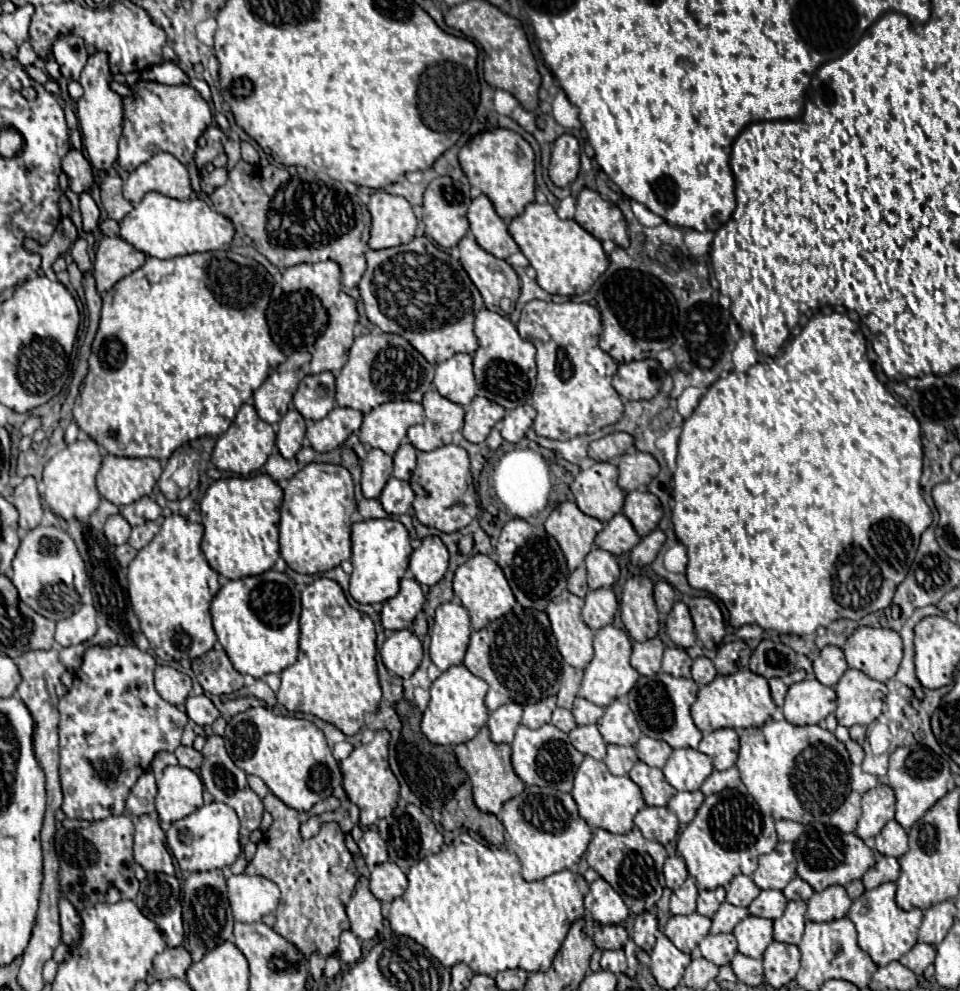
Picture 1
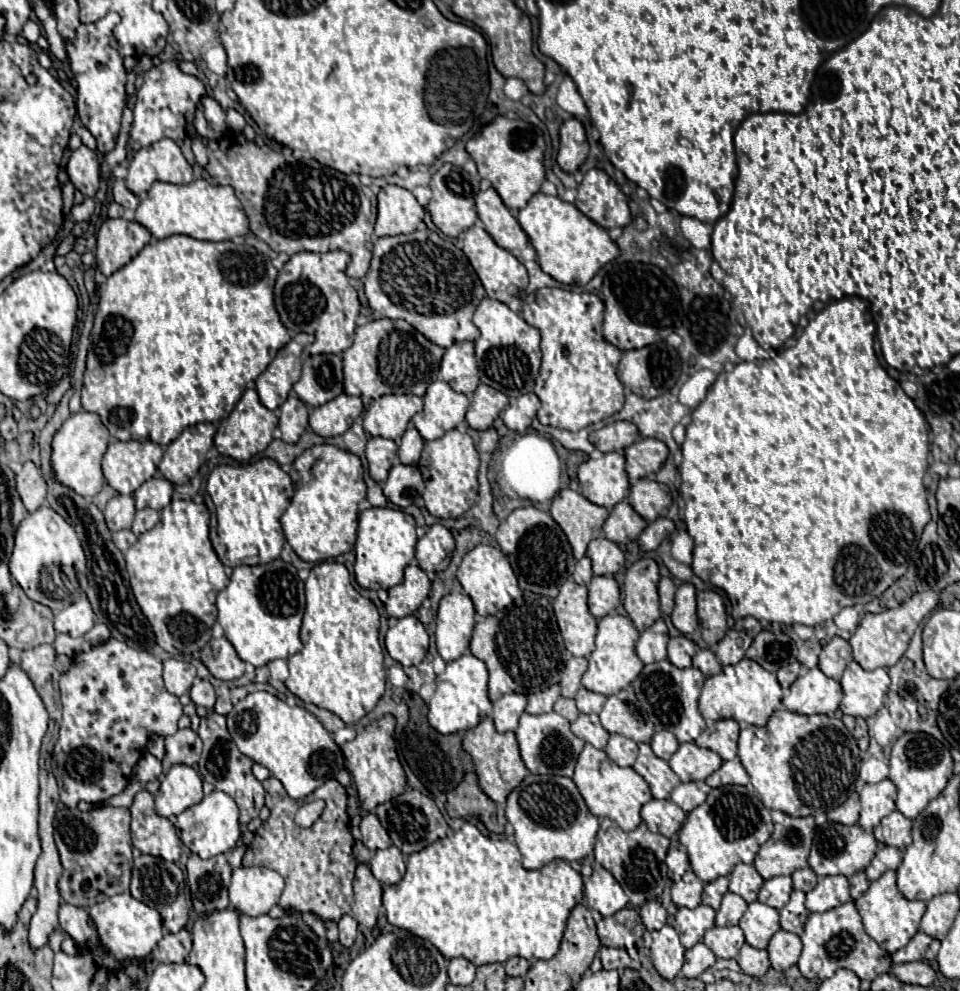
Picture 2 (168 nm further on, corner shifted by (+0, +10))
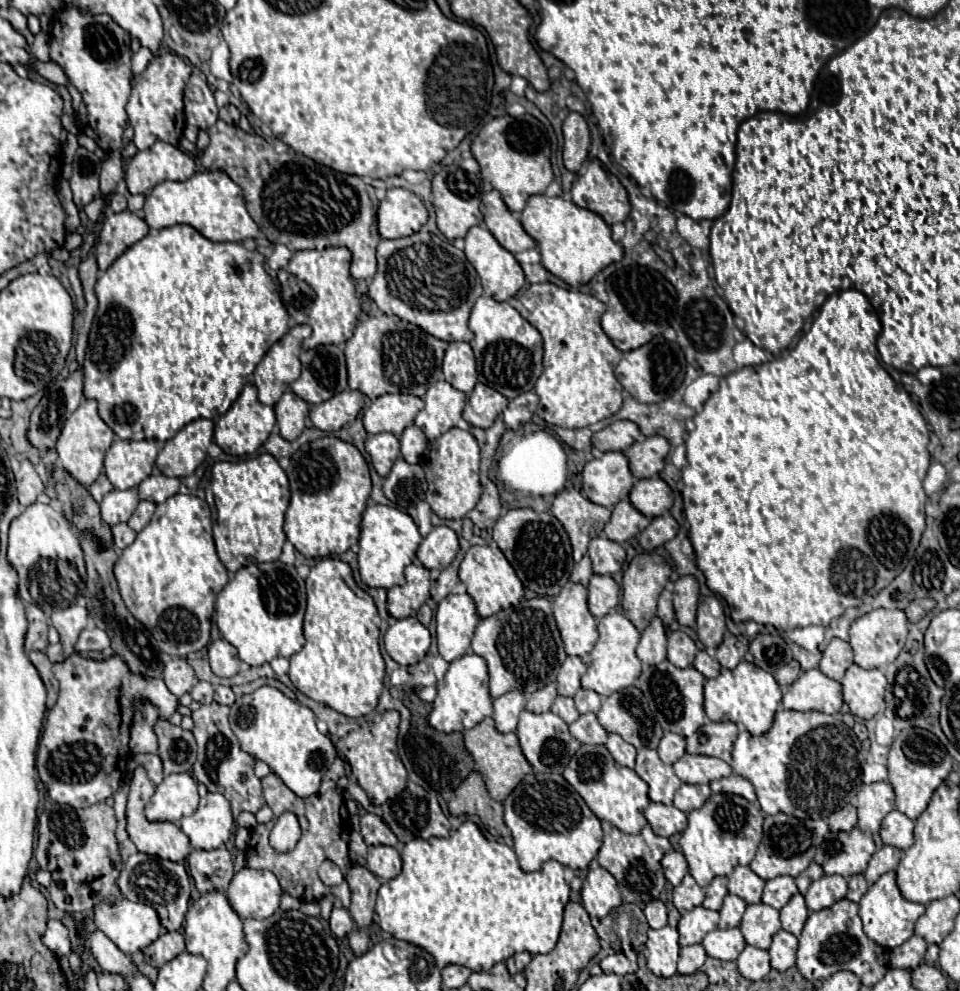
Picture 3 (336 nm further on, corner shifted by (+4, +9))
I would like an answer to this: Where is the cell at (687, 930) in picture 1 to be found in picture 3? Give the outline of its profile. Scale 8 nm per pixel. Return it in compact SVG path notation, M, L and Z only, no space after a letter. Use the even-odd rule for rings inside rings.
M694 907L692 911L684 911L678 923L680 945L702 943L704 935L718 927L718 911L710 911L706 907Z

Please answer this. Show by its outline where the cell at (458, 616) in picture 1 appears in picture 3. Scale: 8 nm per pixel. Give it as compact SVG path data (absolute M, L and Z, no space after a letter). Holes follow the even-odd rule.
M448 595L438 603L436 639L438 651L446 661L462 657L472 641L478 625L476 605L470 595Z

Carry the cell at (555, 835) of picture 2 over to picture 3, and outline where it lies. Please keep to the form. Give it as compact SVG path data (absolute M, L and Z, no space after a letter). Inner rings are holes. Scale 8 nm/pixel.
M544 773L526 775L520 781L520 785L504 801L504 821L506 821L506 827L512 831L514 851L524 871L538 871L550 859L574 871L588 869L590 861L598 855L598 849L602 845L600 819L588 809L588 805L584 805L584 799L574 791L574 787L562 775L552 775L552 773L550 775L544 775Z

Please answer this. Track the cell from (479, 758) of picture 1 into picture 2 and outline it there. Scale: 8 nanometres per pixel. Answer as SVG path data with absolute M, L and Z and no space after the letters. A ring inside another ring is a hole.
M484 718L476 728L468 730L462 738L464 750L472 756L476 776L478 776L478 786L486 796L490 796L496 804L506 804L506 796L530 774L518 754L518 742L514 738L514 732L496 732L494 724L490 722L492 718Z

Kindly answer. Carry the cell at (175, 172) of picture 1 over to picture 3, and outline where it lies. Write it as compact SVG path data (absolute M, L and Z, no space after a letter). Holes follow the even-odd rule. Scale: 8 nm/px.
M158 141L150 149L138 151L134 155L134 159L130 161L130 165L126 169L126 185L128 185L130 193L146 193L152 187L156 187L158 183L166 181L166 179L170 179L170 181L186 181L186 179L190 179L194 175L194 171L196 171L196 163L188 153L184 153L182 149L178 149L178 147L170 145L170 143Z

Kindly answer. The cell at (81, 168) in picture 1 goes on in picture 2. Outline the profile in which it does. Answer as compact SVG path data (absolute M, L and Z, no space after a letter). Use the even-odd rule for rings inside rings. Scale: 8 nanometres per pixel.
M80 146L70 154L66 172L70 176L70 182L80 190L84 196L94 196L100 186L100 162L96 158L96 152L88 146Z

